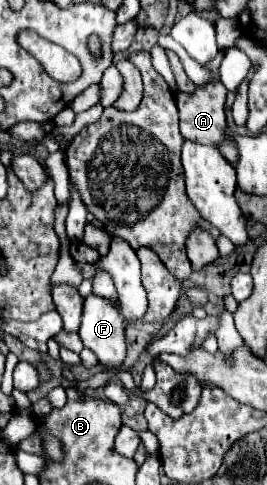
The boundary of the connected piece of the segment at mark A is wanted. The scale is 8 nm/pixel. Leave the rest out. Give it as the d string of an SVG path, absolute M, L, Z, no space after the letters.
M222 82L218 84L204 84L198 86L190 96L178 96L178 110L180 110L180 132L184 140L210 144L220 150L220 154L230 162L238 162L238 146L226 138L226 116L224 116L224 102L226 102L226 88Z

